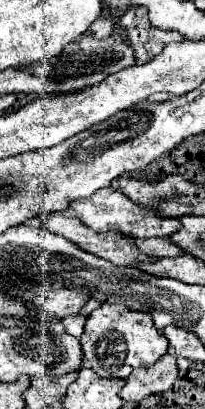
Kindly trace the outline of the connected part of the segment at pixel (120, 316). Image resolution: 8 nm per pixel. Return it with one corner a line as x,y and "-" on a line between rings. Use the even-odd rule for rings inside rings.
103,304
87,316
81,336
83,356
87,366
103,378
127,378
139,366
153,366
169,348
165,336
159,336
151,314

